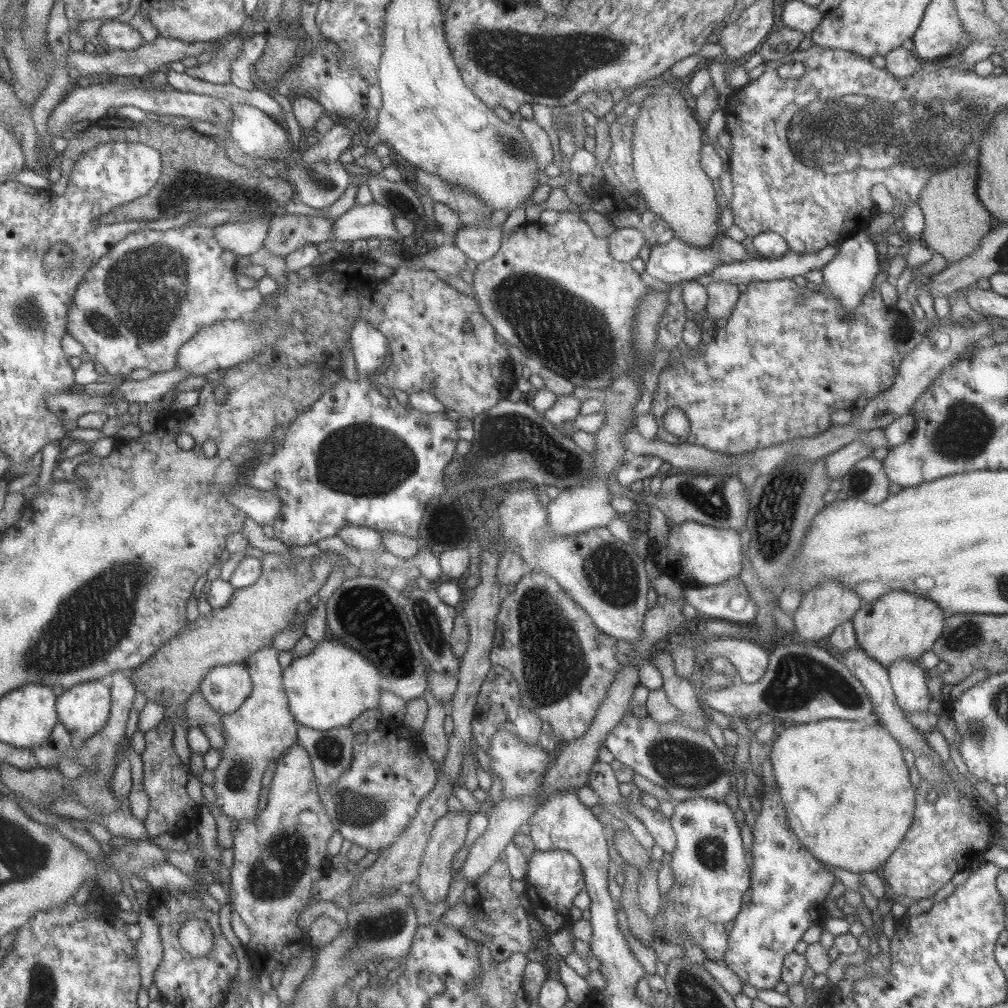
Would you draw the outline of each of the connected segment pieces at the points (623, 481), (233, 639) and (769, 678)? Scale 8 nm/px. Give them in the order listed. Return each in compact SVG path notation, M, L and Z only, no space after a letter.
M629 455L623 464L617 468L615 480L619 482L619 486L629 489L631 482L635 482L635 480L642 480L643 482L650 480L659 471L661 464L663 461L657 456Z
M332 551L320 553L317 558L290 557L275 552L265 553L260 560L259 578L251 586L233 589L228 601L221 608L211 609L206 616L199 615L194 622L187 623L159 650L154 651L146 661L128 670L127 678L137 692L143 693L146 701L154 700L162 704L164 716L169 716L169 720L177 728L177 720L175 720L177 706L181 706L187 697L197 689L204 676L216 666L245 663L256 650L271 645L272 638L283 629L287 629L287 625L291 623L291 619L295 617L300 607L306 606L309 596L318 593L318 590L330 577L334 566L342 564L342 561L347 562L346 559L342 559Z
M823 644L816 646L789 646L778 645L771 647L768 656L768 665L763 676L753 684L745 684L735 676L729 686L710 689L697 689L696 696L707 708L713 708L725 716L751 721L758 714L767 714L778 723L784 720L793 720L796 723L817 722L826 718L839 720L861 721L872 712L870 698L867 696L863 685L856 676L834 656Z

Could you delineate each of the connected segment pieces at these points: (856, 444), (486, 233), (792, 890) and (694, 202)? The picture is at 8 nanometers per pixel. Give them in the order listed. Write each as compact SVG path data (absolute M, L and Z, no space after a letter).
M858 438L829 453L825 461L825 474L829 480L841 479L850 469L852 464L871 455L872 450L866 447Z
M461 226L454 236L454 245L477 263L491 258L500 247L500 227Z
M776 785L771 793L759 793L761 810L754 814L751 834L753 843L751 848L752 868L750 872L751 900L747 906L741 906L734 918L732 929L728 932L727 951L724 953L724 963L727 969L737 974L740 982L748 984L758 991L773 989L780 981L784 956L793 952L793 946L801 939L801 935L810 925L821 924L825 920L826 906L824 900L829 893L835 877L825 864L817 861L811 853L799 843L797 836L791 831L785 819L785 807L781 802Z
M664 76L648 84L654 85L655 92L639 103L639 113L632 123L632 167L638 184L637 193L643 197L647 208L667 223L673 231L673 238L695 248L711 247L711 242L720 236L717 223L719 206L711 179L700 167L700 150L705 143L704 126L694 117L693 110L685 105L685 99L679 92L682 87L677 80Z

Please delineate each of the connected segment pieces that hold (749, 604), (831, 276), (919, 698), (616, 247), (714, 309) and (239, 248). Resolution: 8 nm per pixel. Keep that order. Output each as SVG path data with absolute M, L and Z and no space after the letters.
M737 575L714 585L691 586L682 590L682 598L687 605L691 605L698 613L715 620L744 624L755 620L756 604L749 598L745 585Z
M867 229L851 237L848 236L839 242L838 252L835 253L835 256L832 256L831 260L820 268L822 284L825 286L824 291L832 294L844 310L853 310L859 306L862 296L876 284L873 280L879 270L880 261L877 261L876 247L870 238L871 235L868 235Z
M900 658L887 670L897 706L904 714L927 711L931 698L925 683L926 669L917 660Z
M615 228L606 236L609 256L617 262L629 263L637 257L637 252L645 244L639 228Z
M711 281L706 285L706 293L708 294L704 308L706 318L711 318L718 324L725 322L729 318L740 293L737 285Z
M251 220L237 223L226 222L212 228L217 244L239 256L247 256L261 248L262 238L266 235L268 220Z

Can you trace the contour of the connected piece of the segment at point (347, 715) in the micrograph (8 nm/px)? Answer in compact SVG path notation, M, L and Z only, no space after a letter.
M337 638L319 641L302 657L282 669L282 683L288 707L297 726L315 730L348 727L363 710L378 708L382 674L367 657Z

